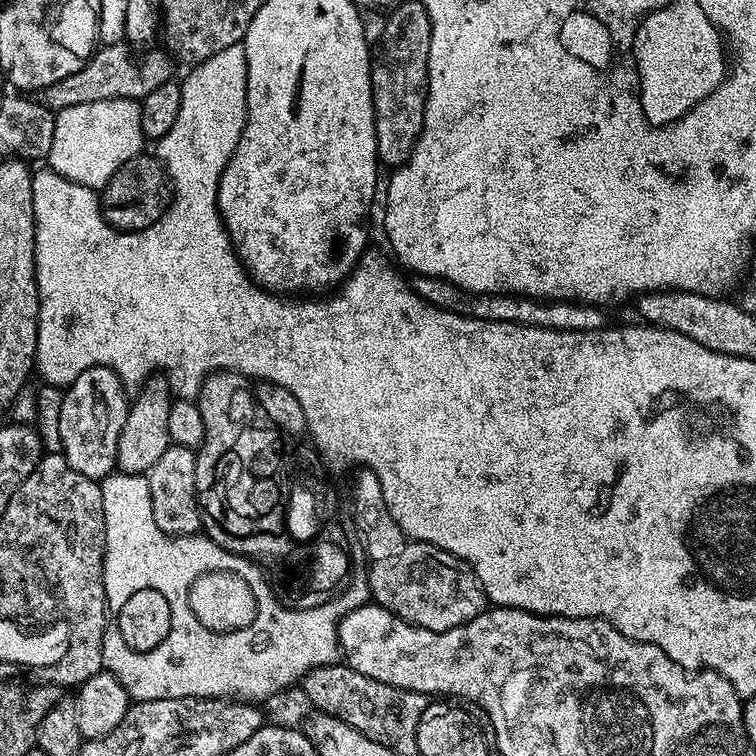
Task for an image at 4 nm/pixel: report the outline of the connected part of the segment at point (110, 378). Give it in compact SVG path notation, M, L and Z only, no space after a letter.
M106 366L82 370L82 374L63 389L60 413L56 416L56 432L60 435L58 448L66 462L86 478L99 482L116 468L118 434L122 434L122 426L126 426L130 407L130 396L124 392L127 392L126 386L118 374Z

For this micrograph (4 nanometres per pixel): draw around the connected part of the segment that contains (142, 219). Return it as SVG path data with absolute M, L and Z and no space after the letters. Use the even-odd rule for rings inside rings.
M138 154L126 161L102 188L100 206L104 217L113 228L122 232L137 232L158 222L172 202L172 185L163 164L155 155L144 155Z

